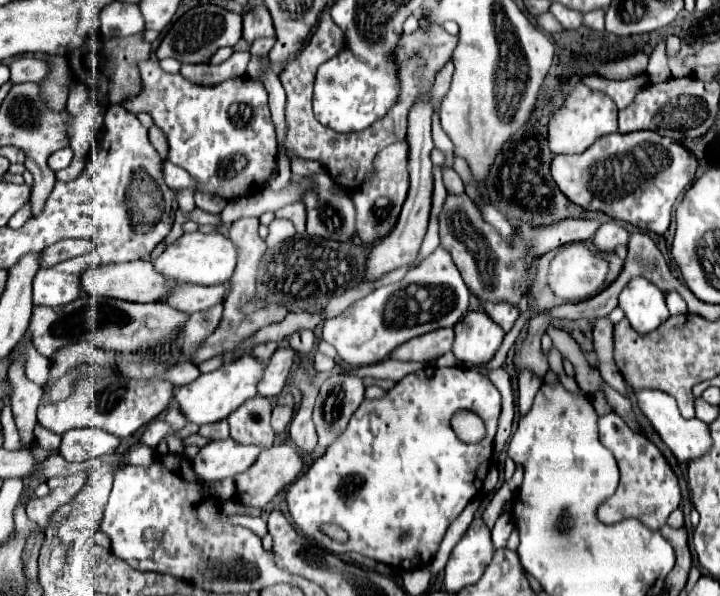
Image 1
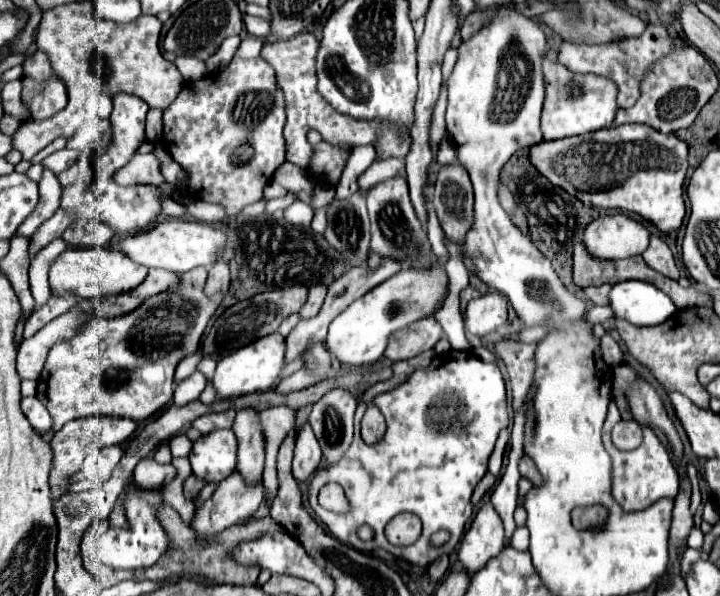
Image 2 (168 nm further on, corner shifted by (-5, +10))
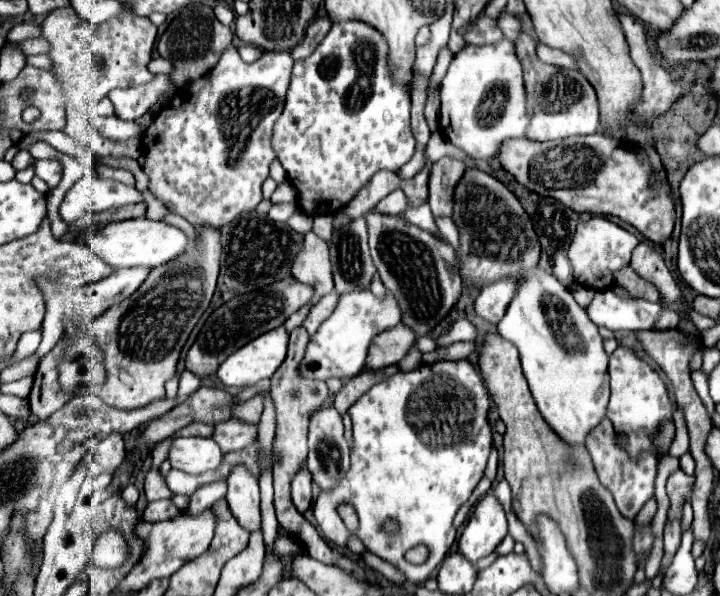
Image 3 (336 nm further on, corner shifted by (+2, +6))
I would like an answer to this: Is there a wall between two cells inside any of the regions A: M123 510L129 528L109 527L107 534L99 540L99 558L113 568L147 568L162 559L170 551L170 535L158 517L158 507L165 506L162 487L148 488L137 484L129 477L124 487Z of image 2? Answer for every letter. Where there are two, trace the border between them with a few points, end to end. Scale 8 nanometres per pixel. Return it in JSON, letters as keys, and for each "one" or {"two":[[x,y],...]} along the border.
{"A":"one"}

